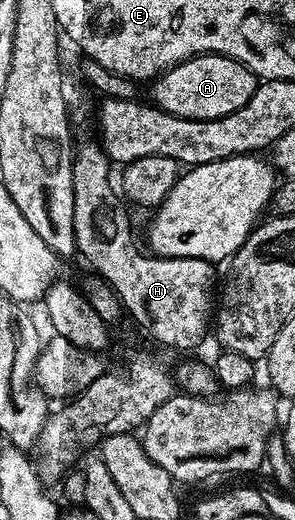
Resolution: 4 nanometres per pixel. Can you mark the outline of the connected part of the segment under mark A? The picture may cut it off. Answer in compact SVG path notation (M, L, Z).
M200 53L153 78L152 101L165 113L184 119L220 119L224 115L232 115L232 111L240 111L240 107L252 99L259 84L260 78L244 63L219 53Z

